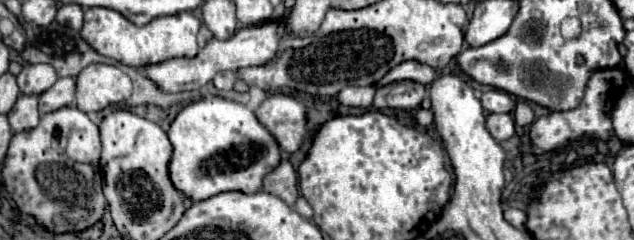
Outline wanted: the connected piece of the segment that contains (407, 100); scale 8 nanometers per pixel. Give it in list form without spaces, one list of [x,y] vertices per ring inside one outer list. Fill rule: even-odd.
[[[400,80],[386,84],[376,90],[374,96],[374,108],[402,108],[402,110],[414,110],[420,106],[422,98],[426,94],[426,88],[412,80]]]

